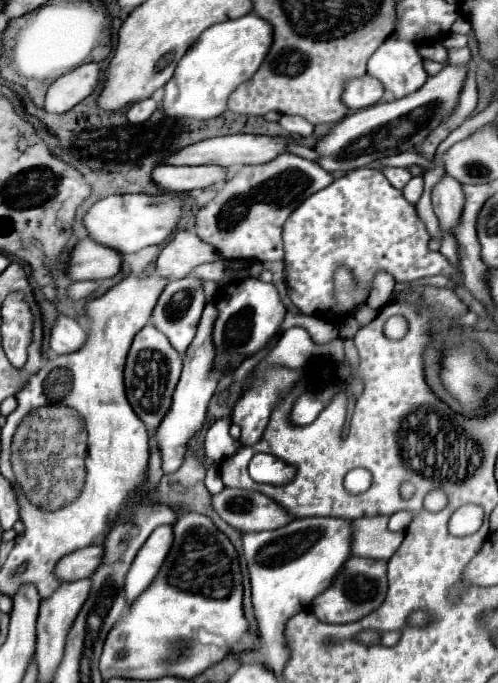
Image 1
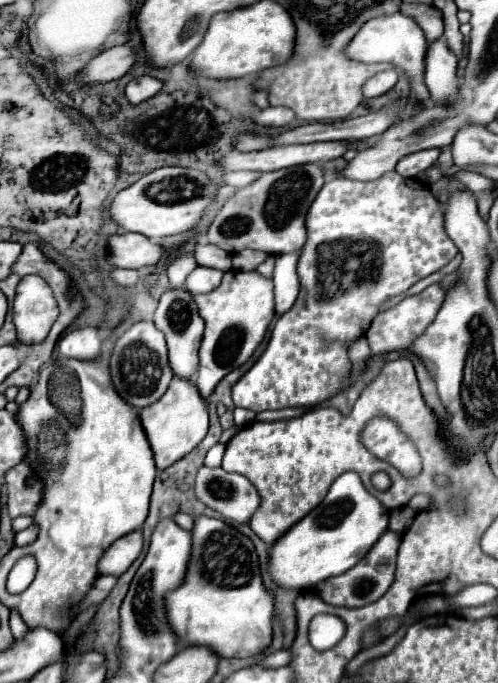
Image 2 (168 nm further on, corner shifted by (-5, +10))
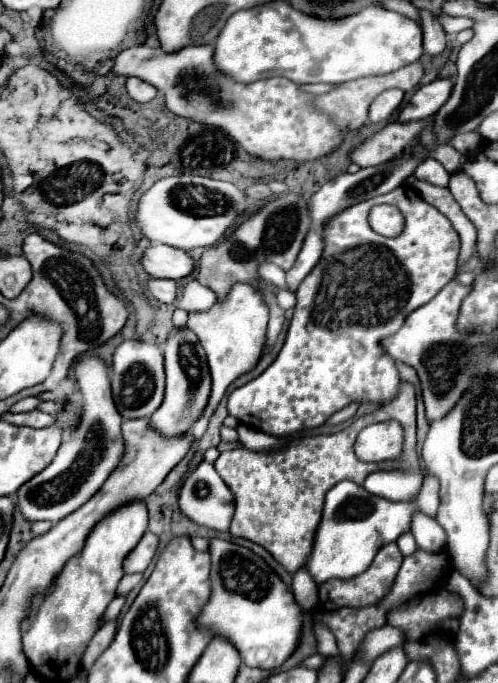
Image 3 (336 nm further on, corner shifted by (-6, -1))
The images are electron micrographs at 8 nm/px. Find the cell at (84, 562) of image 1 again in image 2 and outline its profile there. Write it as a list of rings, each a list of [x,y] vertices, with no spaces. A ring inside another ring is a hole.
[[[130,532],[122,536],[118,542],[114,542],[98,560],[98,572],[120,576],[128,570],[128,566],[138,558],[142,548],[142,532]]]

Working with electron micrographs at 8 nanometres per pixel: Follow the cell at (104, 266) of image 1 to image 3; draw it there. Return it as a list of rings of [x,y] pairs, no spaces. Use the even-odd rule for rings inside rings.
[[[151,245],[145,251],[143,267],[153,277],[183,279],[195,269],[195,259],[183,251],[169,245]]]

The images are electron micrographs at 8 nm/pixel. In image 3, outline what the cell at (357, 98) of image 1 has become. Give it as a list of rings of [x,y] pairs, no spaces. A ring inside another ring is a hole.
[[[399,89],[383,91],[383,93],[371,103],[369,121],[371,121],[371,123],[385,123],[385,121],[389,121],[391,115],[401,107],[403,95],[405,95],[405,93],[399,91]]]

